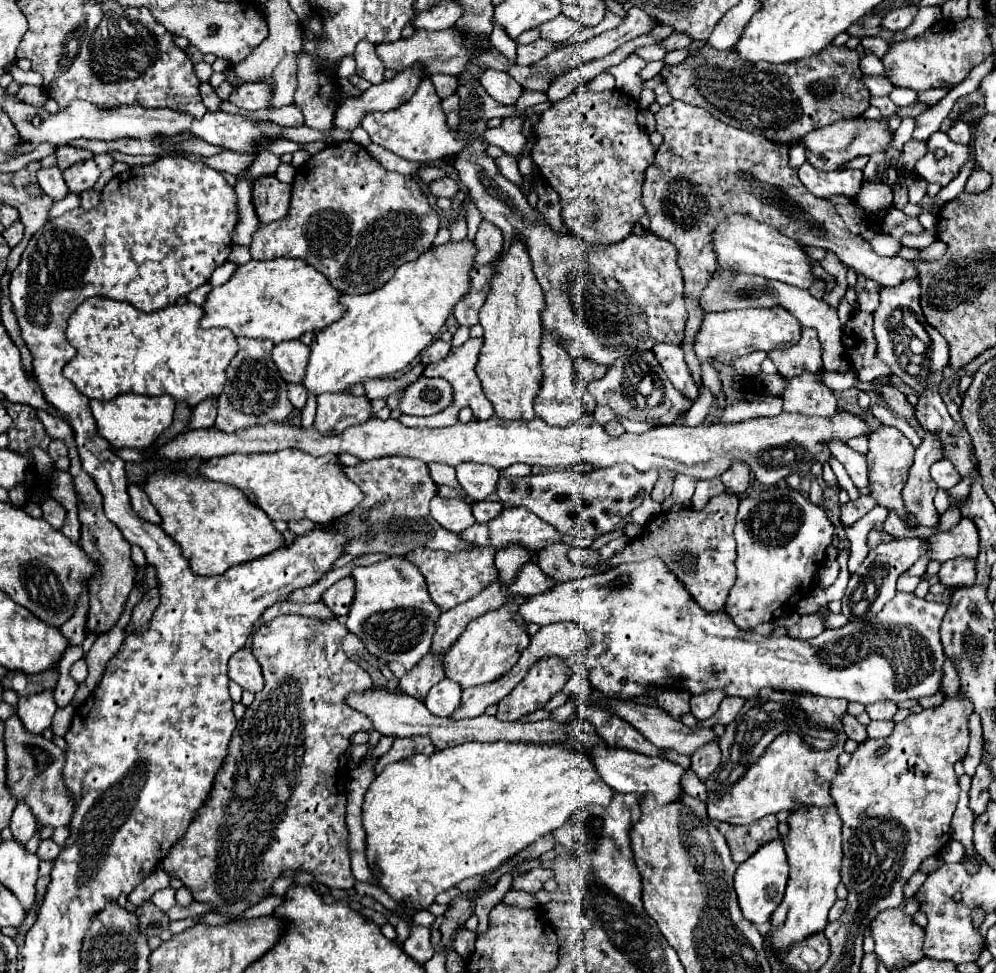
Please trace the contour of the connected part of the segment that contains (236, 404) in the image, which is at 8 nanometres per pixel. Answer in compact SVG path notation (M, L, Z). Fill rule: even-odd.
M237 338L239 354L227 366L227 382L223 388L223 396L219 396L219 414L215 428L233 432L243 430L247 426L263 424L269 420L283 422L293 412L293 404L287 396L287 382L281 378L277 366L271 362L271 340L253 340L253 338Z

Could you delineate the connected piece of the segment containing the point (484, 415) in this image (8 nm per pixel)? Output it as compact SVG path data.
M469 338L463 346L459 346L459 348L451 348L451 352L449 352L449 356L447 358L443 358L441 362L435 362L435 364L427 364L425 366L425 370L423 370L423 376L439 376L439 378L445 378L451 386L453 386L453 402L451 402L451 406L447 406L445 410L441 410L439 414L433 414L433 416L429 416L429 418L417 418L417 420L413 420L411 416L401 416L399 420L405 424L405 426L413 426L413 428L441 428L441 426L451 426L451 424L455 424L457 422L457 414L459 414L459 410L463 408L463 406L469 406L471 410L473 410L473 414L475 414L475 418L477 420L487 420L487 418L491 418L495 412L493 412L493 406L491 406L491 402L485 398L485 394L483 394L483 390L481 390L481 384L479 384L479 378L477 378L477 374L475 374L475 364L477 364L477 356L479 356L479 350L481 350L481 346L483 346L483 338Z

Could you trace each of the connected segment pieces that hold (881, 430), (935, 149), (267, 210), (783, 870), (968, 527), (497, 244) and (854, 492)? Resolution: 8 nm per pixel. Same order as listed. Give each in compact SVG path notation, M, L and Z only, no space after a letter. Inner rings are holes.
M879 426L869 434L869 452L867 452L867 464L869 464L869 488L871 496L877 498L879 506L897 512L901 518L905 516L905 506L901 498L901 490L907 480L907 472L913 462L915 448L911 442L893 426Z
M935 132L927 140L927 154L917 160L915 172L927 182L947 186L969 158L969 146L955 144L945 132Z
M263 176L253 186L253 202L261 224L271 224L287 216L291 202L291 184L279 182L275 176Z
M779 840L767 842L751 858L747 858L743 864L737 866L737 872L735 872L735 892L737 892L737 898L739 898L739 908L741 908L743 916L749 922L763 924L763 922L767 922L771 918L771 914L775 912L775 908L783 900L787 876L789 876L787 856L785 856L783 844Z
M961 518L959 524L955 524L947 532L937 532L929 536L927 542L931 542L931 560L937 562L947 562L957 556L977 558L979 552L977 530L969 518Z
M483 220L475 238L475 244L479 248L477 254L477 266L491 262L495 256L499 256L501 248L503 248L503 234L499 228L495 228L491 222Z
M829 456L829 464L831 464L831 468L833 468L835 476L837 476L839 486L849 494L849 500L857 500L857 498L859 498L859 490L857 490L857 486L851 482L849 474L847 474L845 468L839 464L839 460L835 460L835 456Z

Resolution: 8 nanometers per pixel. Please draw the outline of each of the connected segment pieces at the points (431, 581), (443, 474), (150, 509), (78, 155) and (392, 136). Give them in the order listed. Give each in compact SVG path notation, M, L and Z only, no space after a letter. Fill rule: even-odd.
M415 548L405 554L409 562L413 562L421 574L425 576L429 596L431 600L441 608L441 612L447 612L455 608L461 602L467 602L475 594L479 594L483 588L487 588L491 582L497 578L497 568L493 564L495 550L491 548L471 548L471 550L461 550L461 552L439 552L431 548Z
M427 464L427 468L429 468L429 474L433 476L433 482L435 484L447 484L447 486L451 486L451 488L459 488L459 490L463 490L459 484L457 484L457 480L455 480L455 468L451 468L451 466L443 466L443 464Z
M131 484L129 486L129 496L131 496L131 506L133 510L139 514L139 518L151 522L151 524L161 524L161 518L159 518L159 512L155 510L155 506L149 502L147 494L143 492L141 486L135 486Z
M61 146L61 148L57 148L57 166L61 170L65 170L65 168L69 168L81 160L89 160L93 156L95 154L91 150L81 150L75 146Z
M425 78L421 82L421 86L417 88L417 92L413 94L413 98L409 102L405 102L399 108L389 110L389 112L367 114L367 118L363 118L363 122L361 122L361 126L369 132L373 144L379 144L385 150L389 150L405 160L413 160L413 162L431 162L431 160L453 158L459 150L463 150L463 144L467 144L467 140L463 138L463 134L459 134L459 130L451 130L447 126L447 118L441 108L441 98L437 96L429 78Z

